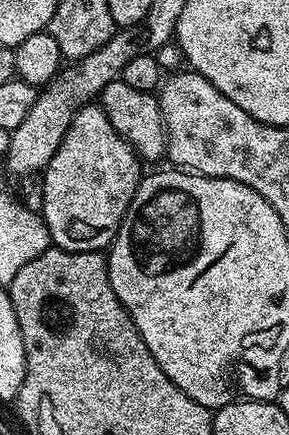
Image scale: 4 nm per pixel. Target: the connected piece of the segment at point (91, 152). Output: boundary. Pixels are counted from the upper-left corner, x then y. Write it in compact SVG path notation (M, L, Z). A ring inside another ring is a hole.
M97 104L85 106L75 116L65 137L64 158L65 166L50 169L49 179L41 186L39 210L49 229L52 245L76 254L104 251L112 246L141 183L142 163L125 137L111 128L111 120L107 120Z

